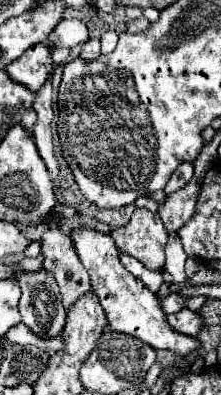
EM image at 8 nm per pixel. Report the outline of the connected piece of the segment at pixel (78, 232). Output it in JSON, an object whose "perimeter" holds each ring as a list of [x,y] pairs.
{"perimeter":[[[76,228],[70,232],[70,238],[72,238],[72,244],[80,256],[80,262],[84,264],[84,268],[90,274],[92,288],[94,288],[96,296],[100,298],[100,304],[106,312],[106,318],[108,318],[108,324],[112,330],[130,334],[156,350],[168,348],[184,358],[190,356],[190,352],[200,352],[200,346],[202,346],[200,340],[196,340],[192,336],[184,336],[180,332],[174,332],[170,328],[170,324],[166,322],[160,302],[156,302],[156,296],[124,268],[124,264],[120,262],[118,246],[110,234],[102,234],[92,228]]]}

